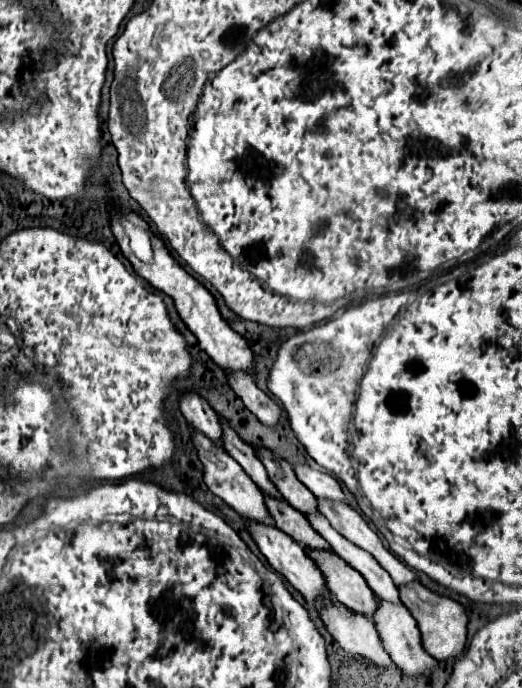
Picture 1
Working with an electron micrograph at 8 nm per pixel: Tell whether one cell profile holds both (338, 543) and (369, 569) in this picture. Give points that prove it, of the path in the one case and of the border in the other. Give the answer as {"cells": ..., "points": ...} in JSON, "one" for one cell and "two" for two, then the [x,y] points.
{"cells":"one","points":[[352,556]]}

